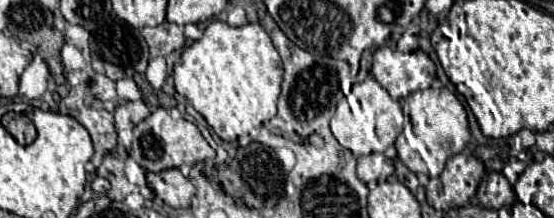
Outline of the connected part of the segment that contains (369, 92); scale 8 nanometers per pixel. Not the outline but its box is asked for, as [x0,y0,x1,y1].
[331,60,403,154]

